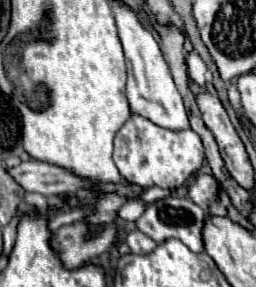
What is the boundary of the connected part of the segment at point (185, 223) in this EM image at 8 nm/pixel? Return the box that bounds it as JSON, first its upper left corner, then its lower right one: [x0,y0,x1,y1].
[136,196,206,252]

